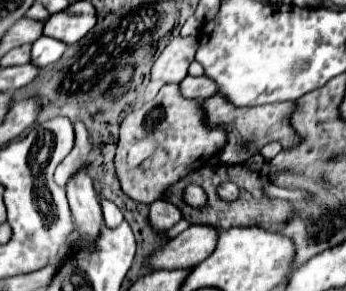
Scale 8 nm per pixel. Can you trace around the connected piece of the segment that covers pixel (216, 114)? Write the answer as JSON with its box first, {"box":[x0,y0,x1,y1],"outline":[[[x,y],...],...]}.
{"box":[202,96,298,164],"outline":[[[212,96],[202,100],[202,112],[208,126],[220,126],[228,138],[218,154],[218,160],[222,164],[242,164],[246,162],[254,152],[260,152],[260,148],[268,142],[280,142],[284,148],[296,144],[298,136],[288,124],[288,114],[292,112],[292,102],[280,102],[280,104],[264,104],[264,106],[250,106],[250,108],[236,108],[222,96]]]}

